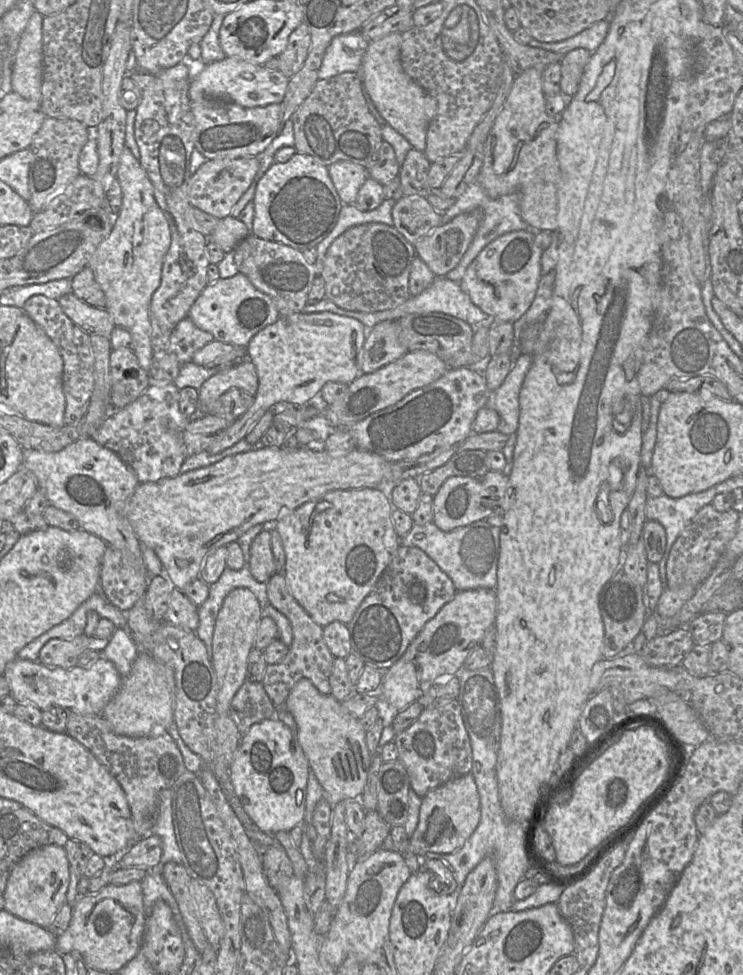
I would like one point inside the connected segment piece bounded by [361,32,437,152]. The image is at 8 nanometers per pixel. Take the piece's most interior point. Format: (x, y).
(405, 105)

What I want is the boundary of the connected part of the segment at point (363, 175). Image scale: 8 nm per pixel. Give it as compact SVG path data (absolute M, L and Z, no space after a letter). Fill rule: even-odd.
M338 161L328 166L330 178L344 204L356 204L358 191L368 177L367 169L359 164Z

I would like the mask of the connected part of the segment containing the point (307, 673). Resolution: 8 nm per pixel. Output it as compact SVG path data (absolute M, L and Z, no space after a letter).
M276 572L266 582L267 596L271 605L284 614L291 623L293 640L286 656L278 663L267 664L261 684L275 707L284 705L287 696L296 682L309 679L322 694L330 694L330 674L335 657L331 654L324 639L323 627L316 624L303 607L290 594L283 572Z

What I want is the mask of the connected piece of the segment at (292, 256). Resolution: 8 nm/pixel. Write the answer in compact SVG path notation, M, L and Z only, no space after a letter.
M249 235L237 245L233 256L239 272L244 274L256 289L271 298L281 316L302 311L307 304L307 296L316 272L301 251L279 242Z

